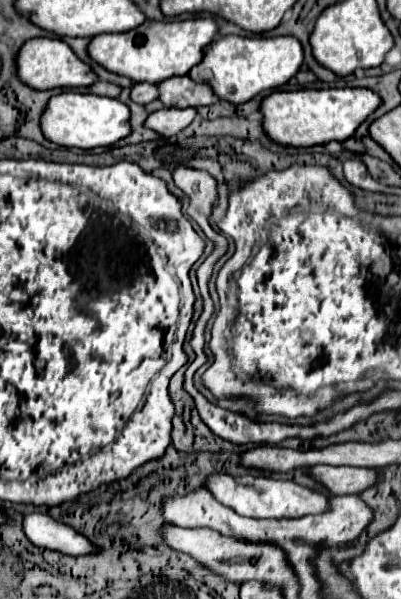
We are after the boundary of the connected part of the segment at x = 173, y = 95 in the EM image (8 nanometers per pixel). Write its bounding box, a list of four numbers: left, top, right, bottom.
[158,75,216,107]

